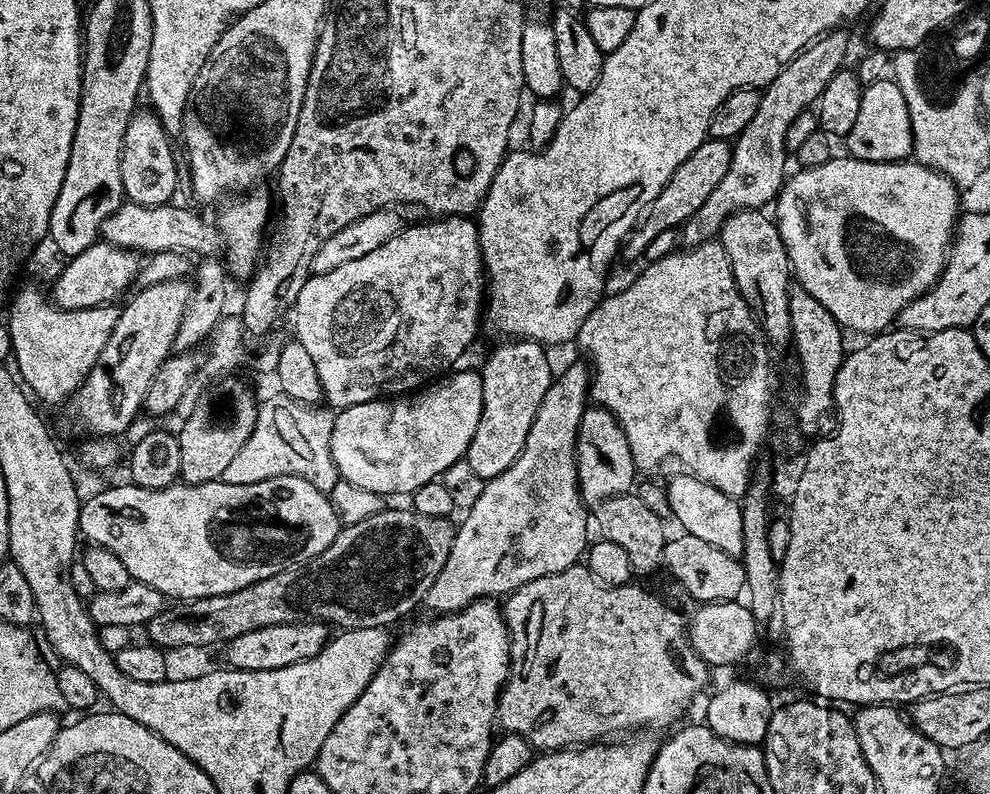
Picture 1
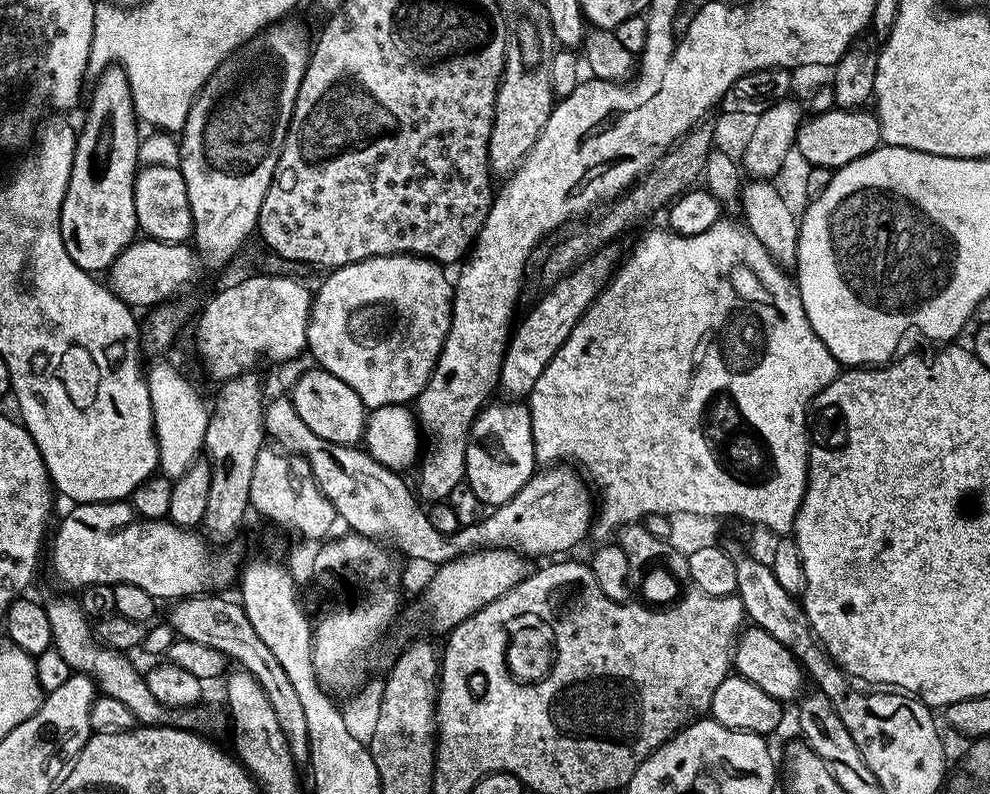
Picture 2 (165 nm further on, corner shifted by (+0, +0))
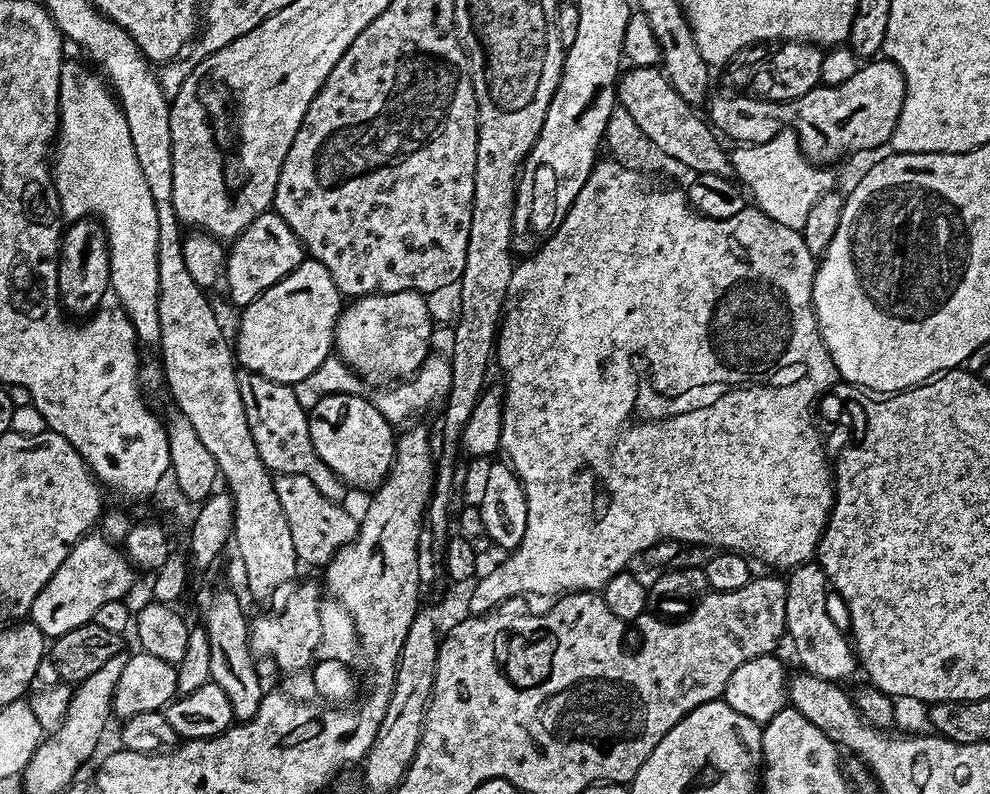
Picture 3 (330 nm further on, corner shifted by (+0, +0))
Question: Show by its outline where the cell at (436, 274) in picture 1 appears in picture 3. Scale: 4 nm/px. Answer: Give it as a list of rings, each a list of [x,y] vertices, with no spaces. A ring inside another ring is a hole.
[[[395,292],[374,294],[351,301],[336,323],[335,355],[339,356],[361,381],[399,382],[415,376],[428,359],[432,344],[432,312],[425,293]]]

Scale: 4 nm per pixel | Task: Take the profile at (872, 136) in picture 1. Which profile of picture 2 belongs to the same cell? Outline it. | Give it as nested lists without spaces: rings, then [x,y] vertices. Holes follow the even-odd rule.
[[[833,106],[812,115],[800,125],[800,133],[796,135],[799,155],[808,160],[812,166],[835,170],[881,147],[880,122],[875,111],[850,110]]]

